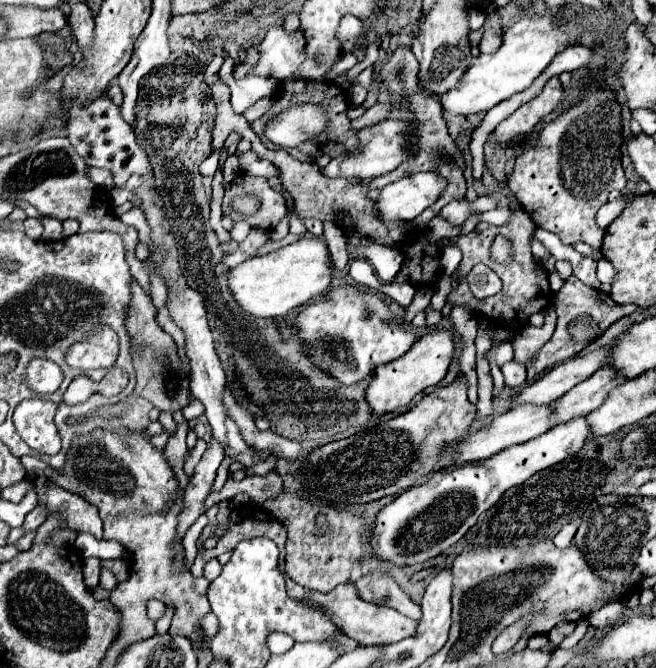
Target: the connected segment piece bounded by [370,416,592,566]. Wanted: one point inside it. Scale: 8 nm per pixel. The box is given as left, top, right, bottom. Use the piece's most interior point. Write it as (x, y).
(422, 522)

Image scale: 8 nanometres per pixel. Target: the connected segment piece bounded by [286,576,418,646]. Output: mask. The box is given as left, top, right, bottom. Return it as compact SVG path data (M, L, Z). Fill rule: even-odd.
M286 576L286 588L290 592L290 598L296 598L296 600L302 600L310 606L318 606L318 610L326 612L326 616L330 616L330 620L346 630L346 634L354 640L358 640L360 644L392 644L392 642L400 642L404 638L410 638L414 636L416 628L418 628L418 622L410 620L408 616L388 608L388 606L378 606L378 604L372 604L372 602L364 602L358 598L356 594L356 588L354 584L340 584L338 588L334 588L332 592L328 594L322 594L322 592L312 592L312 590L306 590L302 586L298 586L294 580L290 580Z

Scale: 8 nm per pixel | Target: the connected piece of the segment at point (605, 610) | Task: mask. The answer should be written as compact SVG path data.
M612 602L612 604L606 604L602 606L598 612L592 612L588 616L588 620L596 626L596 628L606 628L614 622L618 622L618 618L624 614L624 604L622 602Z

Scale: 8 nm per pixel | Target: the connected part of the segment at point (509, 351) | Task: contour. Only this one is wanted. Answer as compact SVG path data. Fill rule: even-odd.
M509 342L501 344L497 349L490 349L485 358L489 362L492 358L497 361L497 365L501 367L506 362L511 361L514 358L514 351L512 345Z

